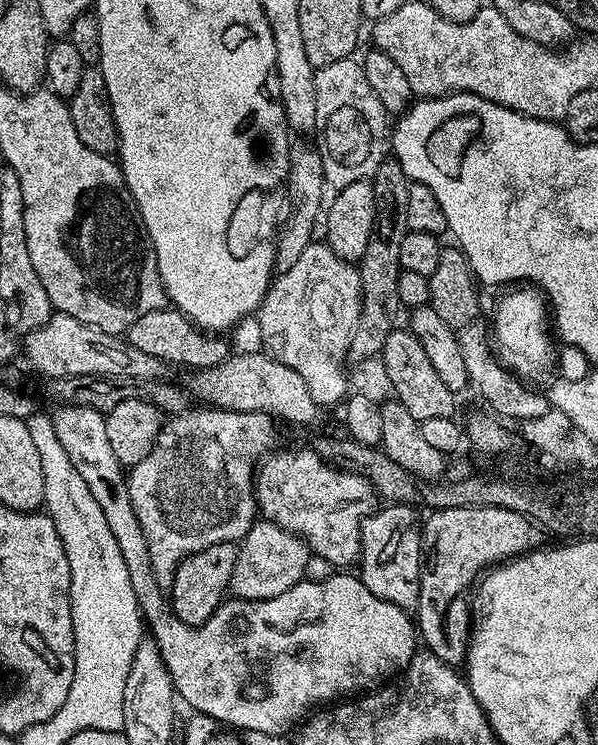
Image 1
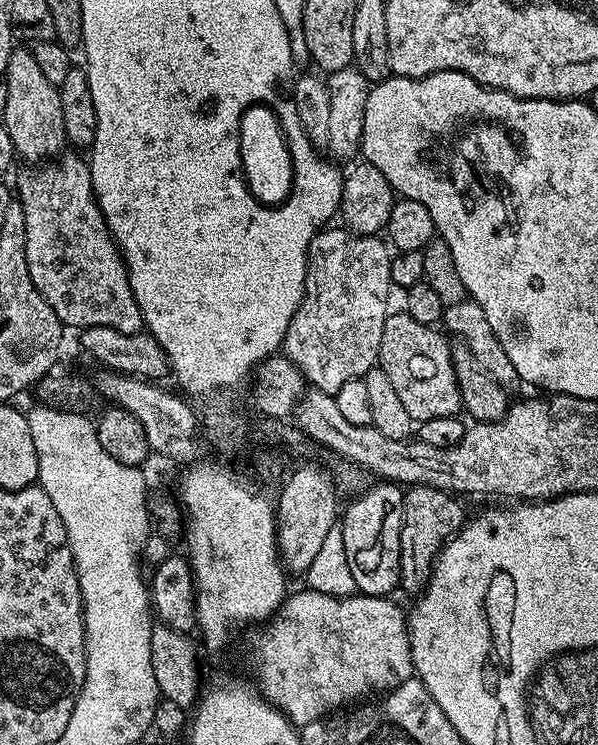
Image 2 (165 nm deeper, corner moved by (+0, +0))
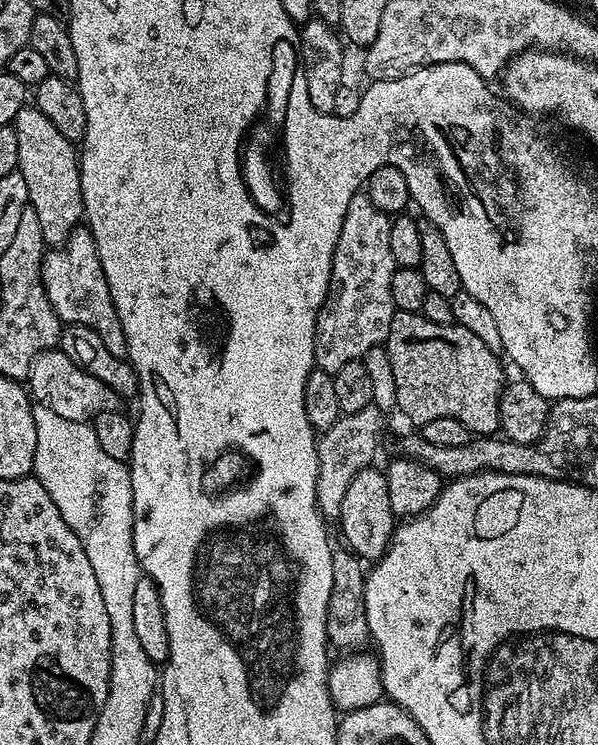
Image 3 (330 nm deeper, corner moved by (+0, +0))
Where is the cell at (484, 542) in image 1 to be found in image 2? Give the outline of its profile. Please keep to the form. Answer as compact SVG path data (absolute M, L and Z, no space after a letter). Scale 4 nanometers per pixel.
M413 484L405 491L400 539L400 588L419 594L427 584L440 549L464 527L466 513L457 497L425 484Z

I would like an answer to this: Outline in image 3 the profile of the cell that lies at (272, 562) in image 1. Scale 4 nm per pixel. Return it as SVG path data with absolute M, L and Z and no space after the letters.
M373 406L357 412L346 412L330 426L330 430L319 433L318 446L318 482L316 483L316 505L325 521L336 522L340 519L342 498L346 498L346 489L350 482L366 467L373 463L376 447L380 444L380 431L384 428L385 413Z

